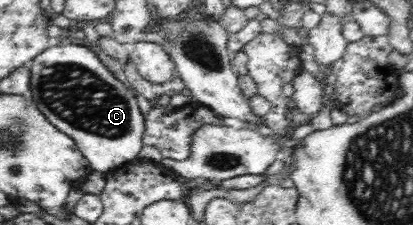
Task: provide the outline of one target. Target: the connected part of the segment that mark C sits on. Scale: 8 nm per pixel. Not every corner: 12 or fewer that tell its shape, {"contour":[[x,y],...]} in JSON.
{"contour":[[93,50],[28,64],[33,102],[93,170],[137,159],[146,117]]}

